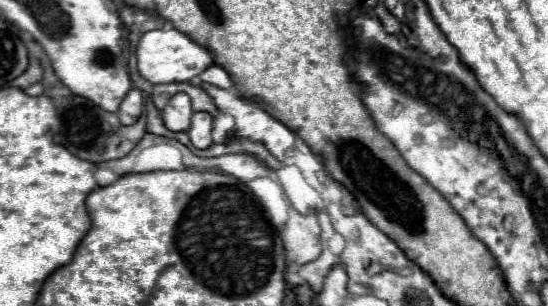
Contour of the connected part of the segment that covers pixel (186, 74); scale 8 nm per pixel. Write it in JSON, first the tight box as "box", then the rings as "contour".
{"box":[137,27,213,85],"contour":[[[173,27],[149,31],[149,33],[141,35],[141,39],[137,43],[137,69],[139,69],[139,75],[145,77],[147,81],[151,81],[153,85],[193,81],[211,63],[213,63],[213,57],[205,47],[197,45],[185,33],[181,33]]]}

